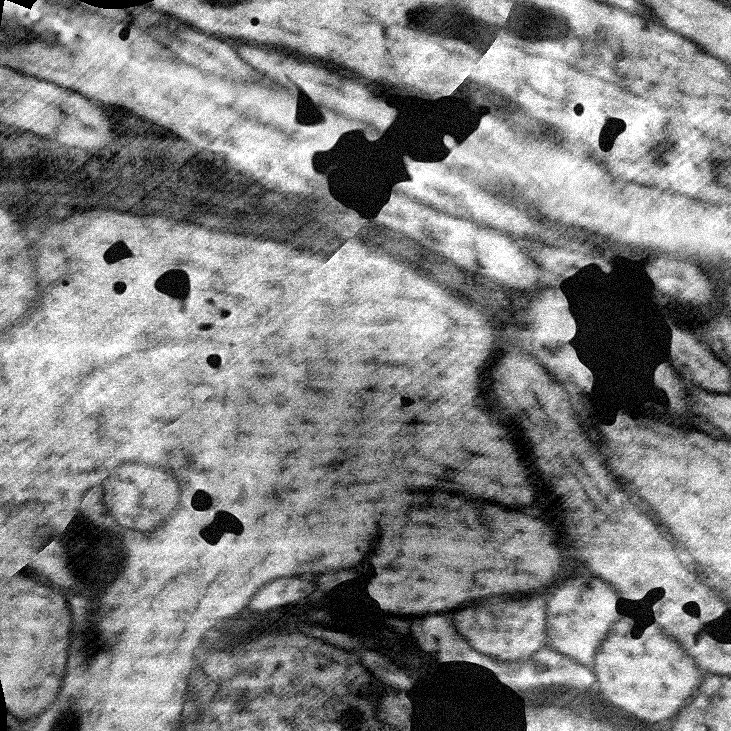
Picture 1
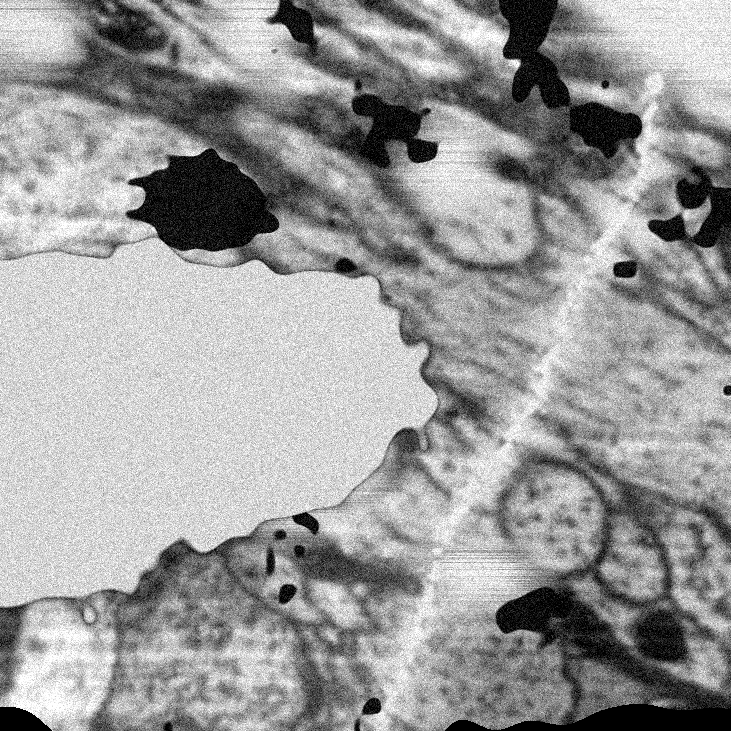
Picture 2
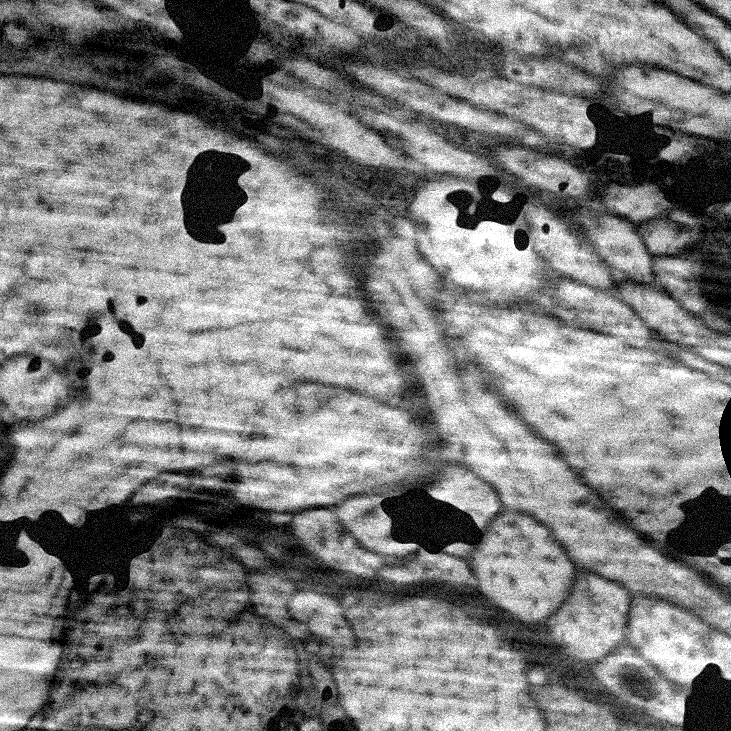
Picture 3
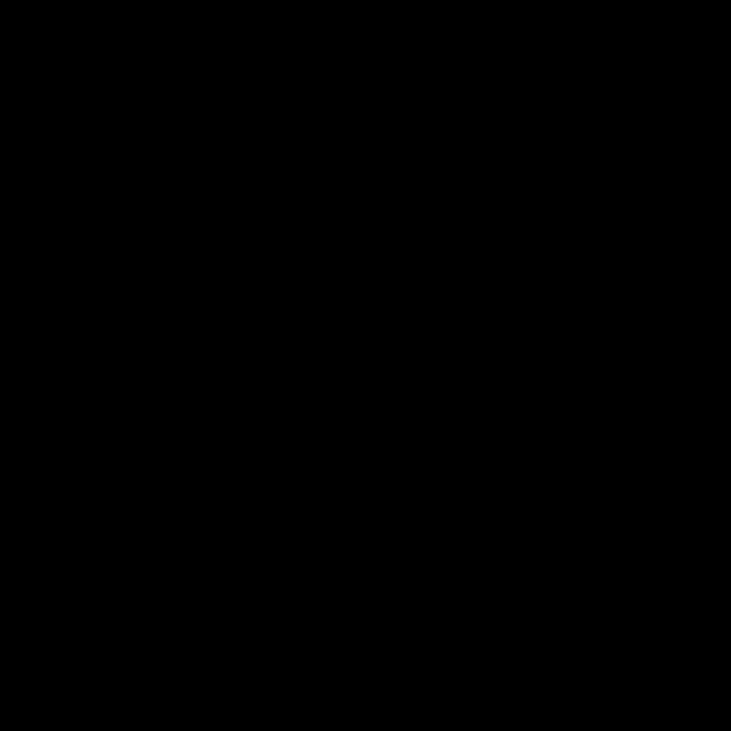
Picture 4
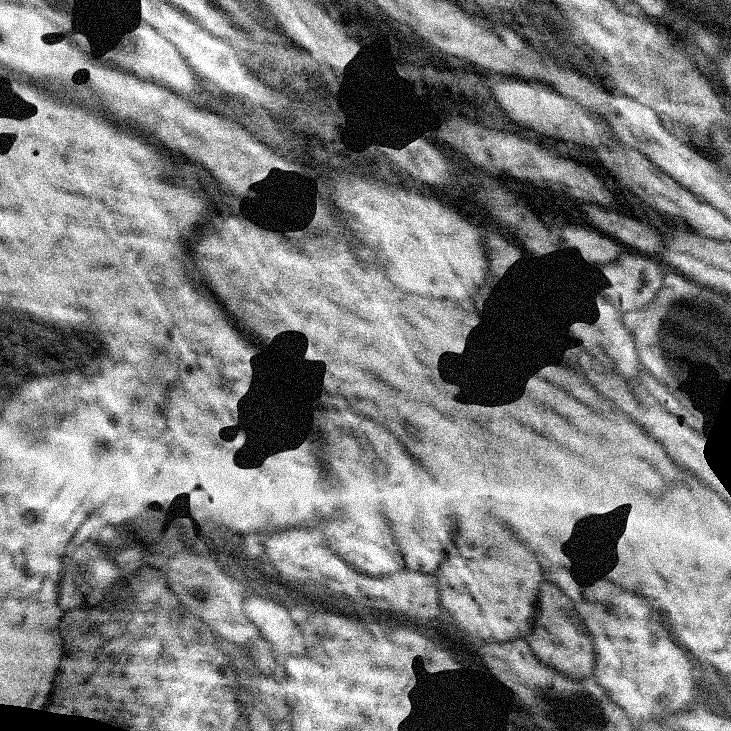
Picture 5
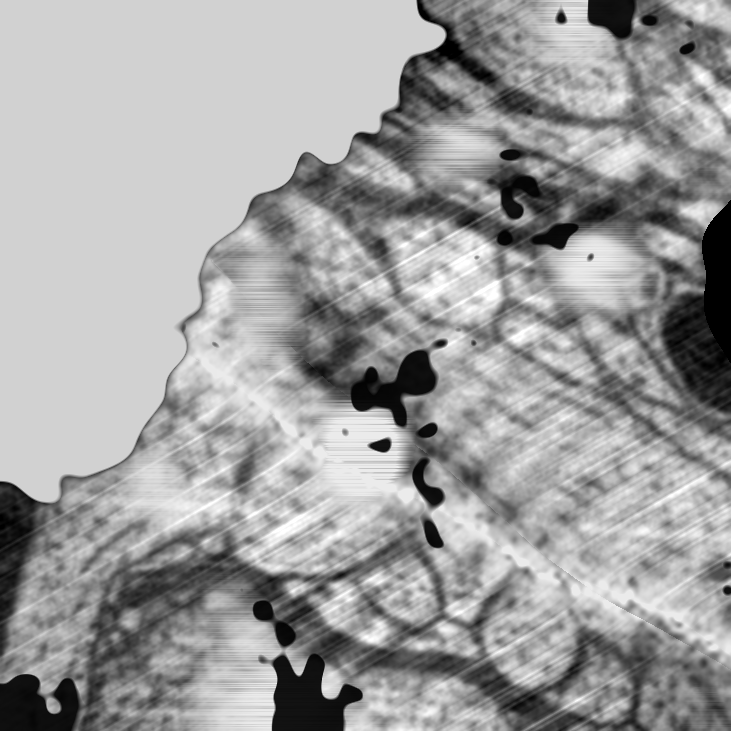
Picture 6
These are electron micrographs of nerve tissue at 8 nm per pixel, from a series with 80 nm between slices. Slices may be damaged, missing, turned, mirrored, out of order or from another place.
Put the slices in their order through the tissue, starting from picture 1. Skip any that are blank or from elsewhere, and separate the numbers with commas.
1, 3, 6, 2, 5

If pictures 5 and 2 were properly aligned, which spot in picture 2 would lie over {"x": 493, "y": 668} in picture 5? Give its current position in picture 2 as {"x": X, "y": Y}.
{"x": 561, "y": 589}

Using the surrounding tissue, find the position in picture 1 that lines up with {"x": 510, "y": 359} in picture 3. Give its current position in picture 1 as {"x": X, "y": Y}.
{"x": 620, "y": 454}

